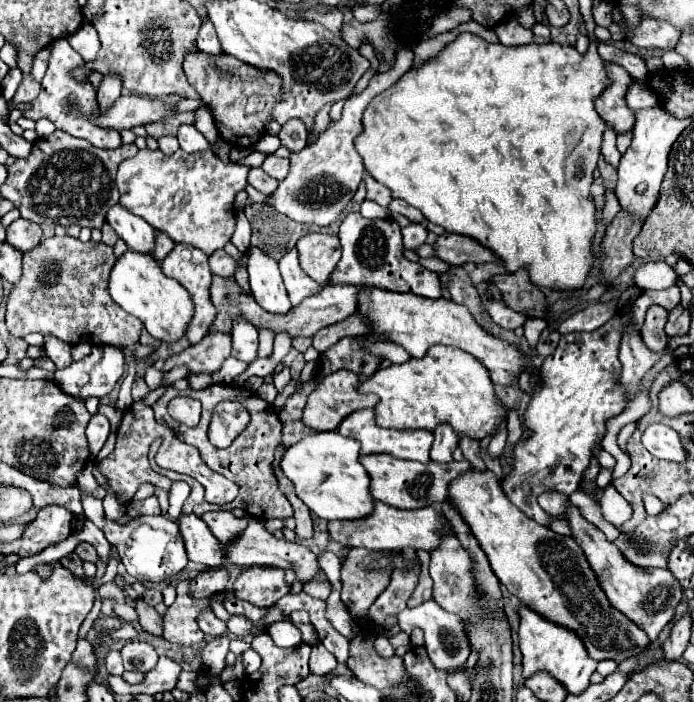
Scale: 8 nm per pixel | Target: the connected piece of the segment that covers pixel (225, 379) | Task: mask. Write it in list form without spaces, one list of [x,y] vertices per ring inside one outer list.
[[[230,356],[222,364],[220,370],[212,374],[213,384],[229,384],[248,367],[246,363]]]

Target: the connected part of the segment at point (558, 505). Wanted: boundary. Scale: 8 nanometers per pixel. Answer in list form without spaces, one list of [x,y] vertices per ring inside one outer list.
[[[542,492],[538,496],[538,504],[544,508],[544,512],[548,512],[552,516],[560,516],[564,512],[566,500],[568,500],[568,496],[562,496],[558,492]]]

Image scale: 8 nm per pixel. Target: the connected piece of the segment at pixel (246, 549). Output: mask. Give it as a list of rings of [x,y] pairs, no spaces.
[[[252,520],[248,524],[248,528],[242,532],[242,536],[238,536],[238,540],[234,540],[234,544],[224,544],[226,548],[226,560],[230,560],[230,564],[238,564],[238,566],[276,566],[276,568],[296,568],[298,572],[298,580],[300,582],[308,582],[316,576],[318,572],[318,560],[316,554],[312,554],[306,546],[288,542],[288,540],[276,540],[274,536],[270,536],[262,524],[262,520]]]

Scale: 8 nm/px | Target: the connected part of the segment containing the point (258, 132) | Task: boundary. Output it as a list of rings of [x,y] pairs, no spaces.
[[[202,50],[186,52],[182,68],[188,82],[208,104],[220,138],[234,148],[254,146],[272,122],[272,108],[282,96],[282,78],[276,72],[262,72],[226,52],[208,54]]]

